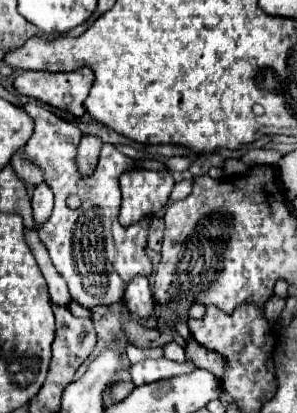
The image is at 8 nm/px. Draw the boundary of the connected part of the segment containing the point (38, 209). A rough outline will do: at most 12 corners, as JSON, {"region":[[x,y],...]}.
{"region":[[45,183],[31,197],[35,227],[53,211],[53,193]]}

